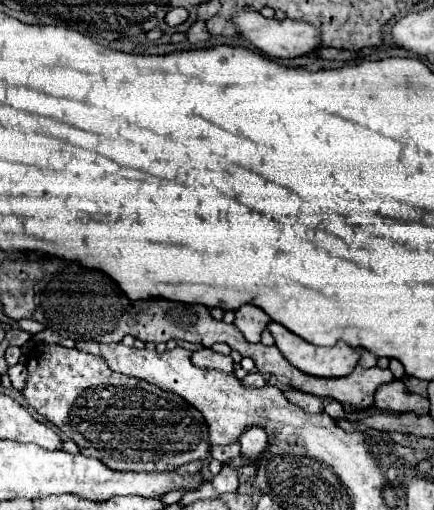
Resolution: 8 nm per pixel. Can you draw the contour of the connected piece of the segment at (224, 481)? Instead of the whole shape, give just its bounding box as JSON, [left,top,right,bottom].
[212,464,240,492]

